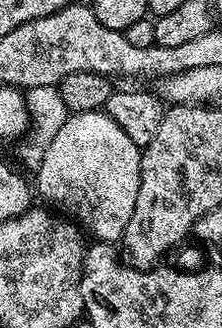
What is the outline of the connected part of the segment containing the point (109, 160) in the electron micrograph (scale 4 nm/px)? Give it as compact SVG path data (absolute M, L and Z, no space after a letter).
M104 111L75 113L66 119L63 127L59 127L59 135L51 139L51 147L47 147L41 166L35 170L35 177L35 193L40 200L42 197L50 201L45 203L76 222L86 234L94 233L92 236L96 240L117 243L127 227L127 219L131 219L131 211L135 211L135 195L139 195L141 178L141 149L123 135L123 127Z

